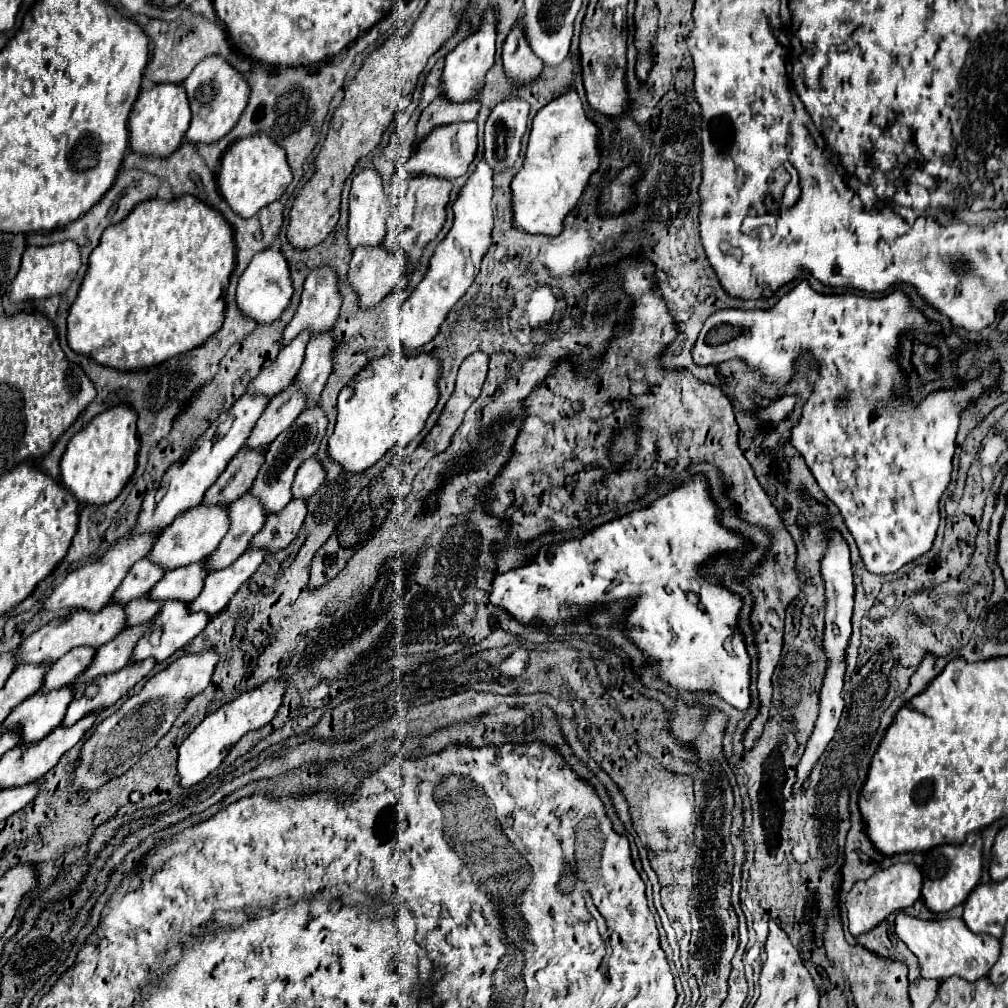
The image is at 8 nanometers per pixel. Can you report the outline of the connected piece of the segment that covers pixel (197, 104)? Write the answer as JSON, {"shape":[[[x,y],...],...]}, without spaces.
{"shape":[[[206,56],[202,62],[198,62],[192,74],[184,80],[184,88],[192,108],[192,124],[186,132],[186,140],[194,144],[224,138],[236,126],[250,100],[250,86],[244,74],[228,64],[222,56]]]}

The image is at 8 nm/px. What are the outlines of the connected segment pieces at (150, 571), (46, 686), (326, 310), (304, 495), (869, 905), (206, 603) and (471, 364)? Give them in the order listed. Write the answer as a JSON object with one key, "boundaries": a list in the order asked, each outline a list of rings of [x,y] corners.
{"boundaries":[[[[142,558],[140,562],[136,562],[136,566],[132,566],[132,570],[126,574],[124,582],[116,588],[116,592],[112,594],[108,604],[120,604],[126,606],[130,600],[144,596],[164,574],[160,574],[160,570],[156,570],[156,566],[152,566],[146,558]]],[[[86,646],[70,650],[64,658],[60,658],[60,662],[50,666],[50,670],[44,674],[44,680],[38,692],[50,692],[50,690],[56,690],[60,686],[68,686],[70,682],[74,682],[78,674],[86,670],[88,662],[92,662],[92,654],[94,650],[88,650]]],[[[324,266],[316,268],[306,278],[298,310],[282,332],[282,346],[292,342],[302,332],[318,336],[322,332],[332,330],[332,326],[338,320],[338,310],[342,302],[336,284],[338,278],[334,276],[332,270]]],[[[308,458],[308,462],[304,462],[296,470],[296,478],[290,488],[292,500],[308,500],[322,482],[324,482],[322,466],[318,464],[316,458]]],[[[894,864],[886,870],[878,870],[868,880],[856,882],[846,896],[846,910],[848,910],[848,930],[852,936],[864,934],[872,930],[878,922],[882,922],[888,914],[896,910],[904,910],[912,906],[920,898],[922,890],[922,874],[916,864]]],[[[248,550],[244,552],[232,566],[218,570],[216,574],[208,574],[204,580],[204,588],[200,596],[192,602],[190,610],[196,612],[206,612],[208,616],[220,614],[230,598],[238,592],[238,588],[256,572],[256,568],[264,562],[266,552],[262,550]]],[[[474,352],[470,354],[470,358],[462,362],[456,378],[456,388],[448,398],[436,426],[424,438],[424,442],[432,444],[436,452],[444,452],[448,448],[452,434],[460,426],[460,420],[464,420],[466,410],[480,396],[486,372],[488,372],[488,356],[484,352]]]]}

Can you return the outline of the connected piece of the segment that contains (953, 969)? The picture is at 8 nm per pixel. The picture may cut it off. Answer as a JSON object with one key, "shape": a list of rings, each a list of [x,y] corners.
{"shape":[[[898,912],[894,924],[898,938],[920,960],[920,972],[924,978],[946,980],[950,976],[960,976],[968,982],[974,982],[986,976],[1000,956],[1000,940],[988,934],[974,934],[962,918],[920,920],[904,912]]]}

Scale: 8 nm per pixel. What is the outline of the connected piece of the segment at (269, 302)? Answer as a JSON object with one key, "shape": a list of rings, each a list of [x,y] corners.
{"shape":[[[266,248],[266,250],[260,250],[252,258],[250,266],[244,270],[236,288],[236,302],[238,302],[238,308],[244,312],[244,316],[254,318],[258,324],[270,324],[290,304],[292,292],[294,290],[290,280],[290,268],[284,254],[278,248]]]}

